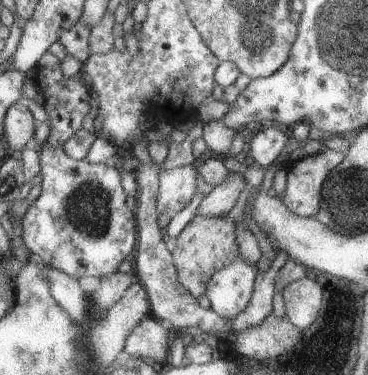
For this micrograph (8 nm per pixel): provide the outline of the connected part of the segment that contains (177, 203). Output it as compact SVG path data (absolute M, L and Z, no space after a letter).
M195 164L164 170L158 165L156 216L173 216L188 204L196 188Z

